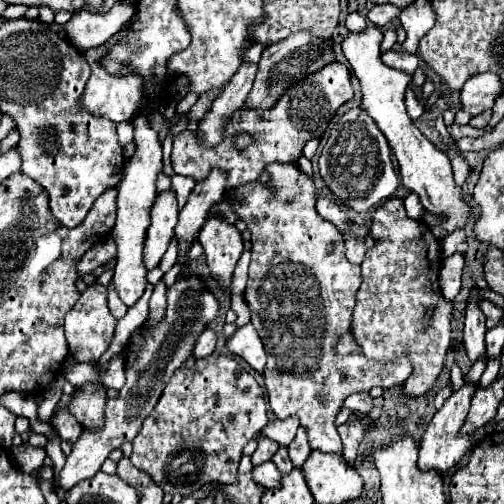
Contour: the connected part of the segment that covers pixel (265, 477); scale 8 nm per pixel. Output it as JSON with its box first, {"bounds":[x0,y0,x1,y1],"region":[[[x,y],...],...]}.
{"bounds":[253,462,281,488],"region":[[[267,462],[267,464],[261,464],[257,468],[253,468],[253,478],[259,486],[263,488],[277,488],[281,484],[281,472],[275,468],[273,462]]]}

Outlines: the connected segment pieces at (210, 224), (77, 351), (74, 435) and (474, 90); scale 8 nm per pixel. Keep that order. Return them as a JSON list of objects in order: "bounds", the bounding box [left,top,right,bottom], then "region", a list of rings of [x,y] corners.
[{"bounds":[199,216,243,294],"region":[[[209,216],[205,226],[199,232],[201,246],[205,248],[209,274],[213,280],[217,280],[219,288],[223,288],[227,294],[231,294],[231,278],[237,260],[243,252],[243,238],[239,230],[221,218]]]},{"bounds":[65,284,117,362],"region":[[[91,284],[79,298],[79,302],[65,316],[65,336],[69,342],[69,354],[81,362],[97,362],[113,340],[117,320],[107,308],[107,286]]]},{"bounds":[53,408,83,444],"region":[[[61,408],[59,414],[53,418],[53,426],[57,428],[59,436],[71,444],[75,444],[75,440],[81,436],[83,426],[67,412],[67,408]]]},{"bounds":[461,74,503,116],"region":[[[479,74],[465,82],[461,94],[461,108],[471,116],[481,114],[483,110],[491,110],[497,96],[503,94],[503,82],[497,74]]]}]

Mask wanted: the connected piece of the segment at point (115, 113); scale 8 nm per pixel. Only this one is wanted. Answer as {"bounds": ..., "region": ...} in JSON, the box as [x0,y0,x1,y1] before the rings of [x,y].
{"bounds":[81,30,145,124],"region":[[[121,30],[117,36],[113,36],[105,46],[93,48],[93,50],[87,50],[87,52],[85,52],[85,58],[87,58],[89,66],[91,66],[91,78],[89,78],[89,82],[87,82],[87,88],[85,88],[85,94],[83,94],[83,100],[81,100],[81,102],[83,102],[83,106],[85,106],[89,112],[93,112],[95,116],[109,118],[109,120],[113,120],[115,124],[130,121],[133,116],[135,116],[137,108],[145,101],[143,96],[143,82],[141,82],[139,76],[127,74],[127,76],[123,76],[123,78],[115,78],[115,76],[107,74],[107,72],[101,68],[101,64],[99,64],[99,58],[107,52],[107,48],[113,46],[113,44],[115,44],[119,38],[123,38],[123,36],[125,36],[125,30]]]}

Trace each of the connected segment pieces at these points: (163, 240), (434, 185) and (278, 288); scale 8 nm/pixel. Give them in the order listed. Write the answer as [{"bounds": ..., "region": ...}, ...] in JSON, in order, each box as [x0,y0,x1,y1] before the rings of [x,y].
[{"bounds":[145,190,179,270],"region":[[[173,190],[157,194],[155,206],[151,210],[151,226],[147,230],[147,240],[145,240],[147,270],[157,268],[163,254],[167,252],[167,246],[173,238],[173,228],[177,224],[177,214],[179,214],[179,208],[177,208],[177,198]]]},{"bounds":[343,26,471,240],"region":[[[369,26],[361,34],[349,34],[343,40],[343,54],[353,66],[355,76],[361,82],[361,92],[363,100],[361,106],[367,110],[367,114],[377,122],[379,130],[385,134],[397,162],[399,162],[399,172],[403,184],[419,196],[421,206],[425,212],[433,216],[445,218],[441,226],[433,226],[431,232],[435,232],[435,238],[443,240],[447,234],[463,228],[469,222],[471,216],[471,206],[463,200],[461,188],[453,180],[453,170],[451,170],[451,160],[435,148],[411,122],[411,118],[405,112],[405,88],[411,84],[413,76],[401,70],[393,70],[381,62],[381,52],[379,44],[383,40],[383,32],[375,26]]]},{"bounds":[227,164,413,454],"region":[[[271,164],[267,166],[267,174],[269,174],[269,186],[265,184],[247,184],[245,188],[239,188],[235,190],[243,202],[237,204],[233,202],[231,198],[227,198],[227,202],[231,202],[233,210],[239,214],[239,218],[247,224],[247,228],[251,230],[251,264],[249,264],[249,282],[247,282],[247,290],[245,290],[245,302],[251,310],[251,324],[255,326],[255,330],[259,332],[263,344],[265,344],[265,352],[267,352],[267,366],[265,366],[265,372],[263,372],[263,378],[265,378],[265,388],[267,388],[267,394],[269,394],[269,404],[271,404],[271,410],[277,418],[287,418],[287,416],[299,416],[301,420],[301,426],[307,430],[307,438],[309,438],[309,446],[311,450],[321,450],[321,452],[337,452],[341,454],[341,440],[339,440],[339,432],[337,432],[337,426],[335,426],[335,416],[337,412],[341,410],[343,406],[343,400],[351,394],[357,394],[357,392],[369,392],[373,386],[381,386],[381,388],[391,388],[391,386],[397,386],[397,384],[403,384],[411,372],[413,372],[413,364],[411,360],[407,360],[405,356],[401,356],[399,360],[395,362],[379,362],[379,360],[369,360],[363,356],[355,336],[351,334],[351,312],[353,312],[353,306],[355,306],[355,294],[361,286],[361,266],[357,264],[351,264],[347,258],[345,258],[345,242],[343,242],[343,236],[339,234],[339,230],[327,222],[325,218],[321,218],[315,210],[315,186],[313,182],[297,168],[297,166],[291,166],[291,164]]]}]

